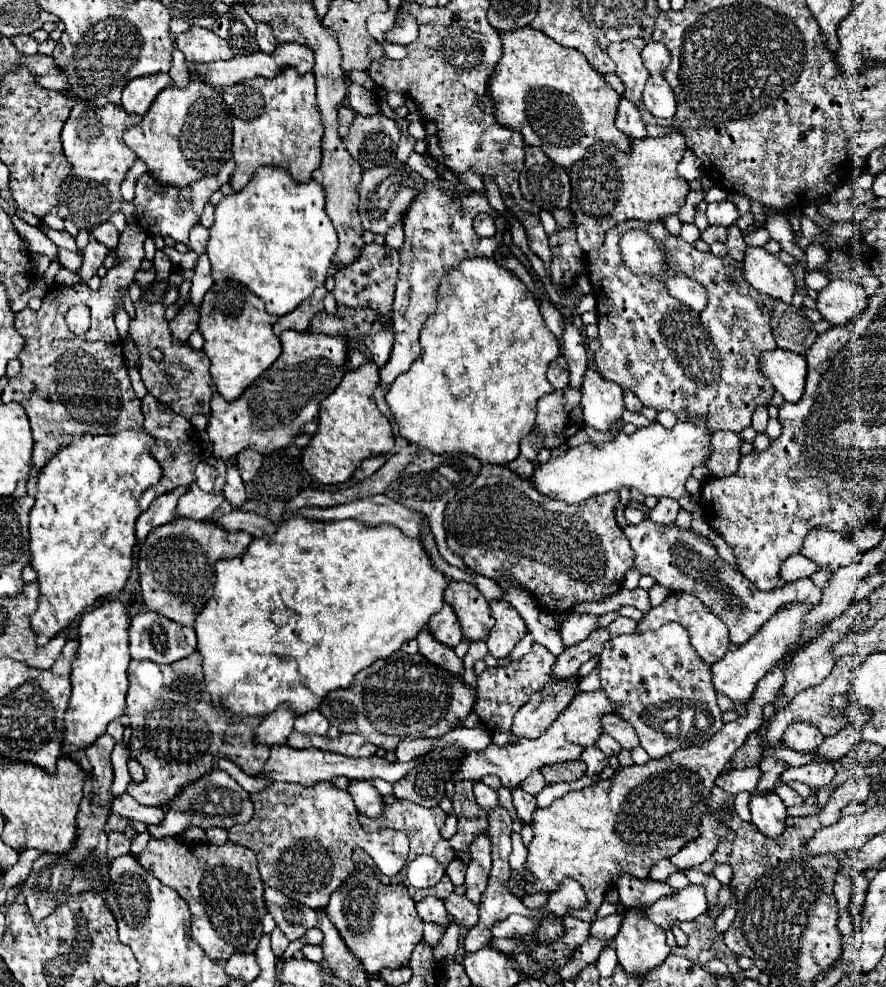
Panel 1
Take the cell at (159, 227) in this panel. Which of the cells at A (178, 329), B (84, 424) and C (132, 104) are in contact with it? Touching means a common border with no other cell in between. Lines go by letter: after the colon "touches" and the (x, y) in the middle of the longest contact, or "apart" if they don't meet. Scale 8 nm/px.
A: apart
B: touches (141, 227)
C: apart

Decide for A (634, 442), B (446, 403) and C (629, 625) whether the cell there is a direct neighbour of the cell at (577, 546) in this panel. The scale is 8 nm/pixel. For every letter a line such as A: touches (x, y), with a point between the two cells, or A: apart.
A: touches (550, 495)
B: touches (495, 463)
C: apart

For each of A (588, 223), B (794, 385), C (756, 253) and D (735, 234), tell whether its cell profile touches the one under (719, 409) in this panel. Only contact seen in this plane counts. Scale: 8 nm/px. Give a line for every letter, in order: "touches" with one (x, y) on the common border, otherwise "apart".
A: touches (621, 222)
B: touches (763, 370)
C: touches (753, 286)
D: touches (733, 258)

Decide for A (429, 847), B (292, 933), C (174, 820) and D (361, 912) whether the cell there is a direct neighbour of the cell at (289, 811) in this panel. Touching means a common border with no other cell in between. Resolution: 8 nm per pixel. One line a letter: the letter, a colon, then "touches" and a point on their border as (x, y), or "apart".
A: touches (358, 823)
B: touches (291, 898)
C: touches (250, 819)
D: touches (339, 886)

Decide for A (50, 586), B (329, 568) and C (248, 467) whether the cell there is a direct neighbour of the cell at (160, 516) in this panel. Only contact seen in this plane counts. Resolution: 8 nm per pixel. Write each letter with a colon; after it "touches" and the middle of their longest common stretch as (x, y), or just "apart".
A: touches (135, 526)
B: apart
C: apart

